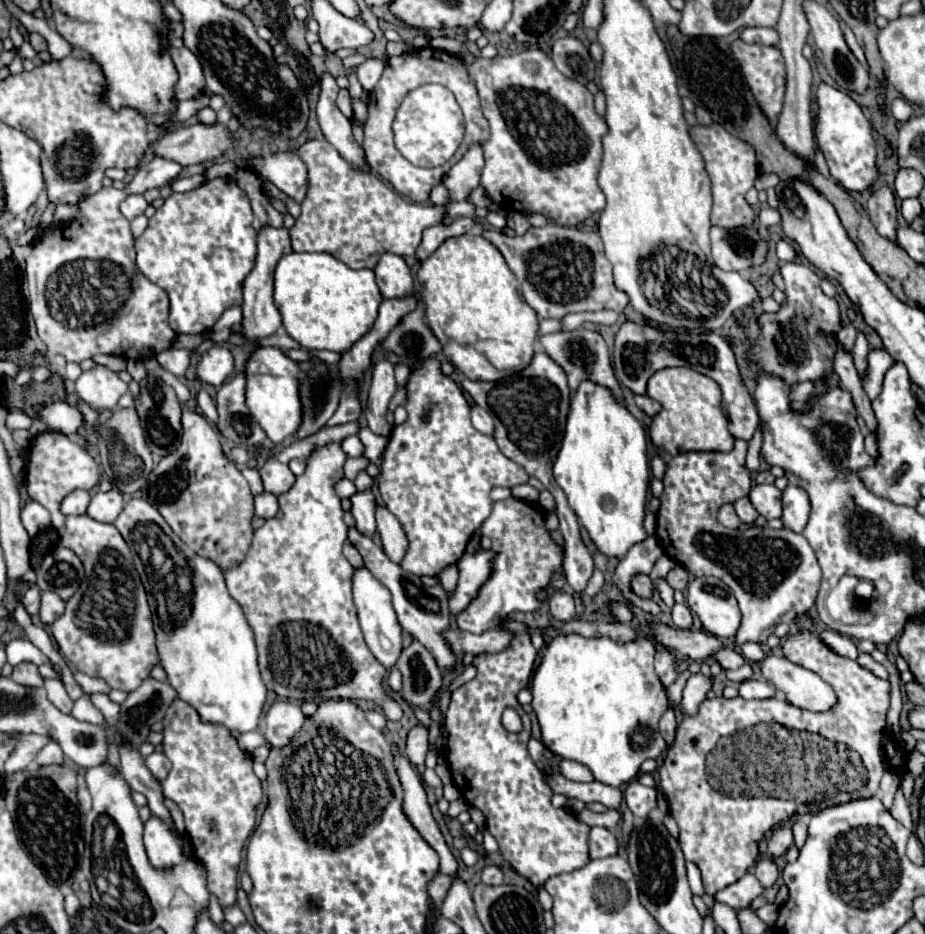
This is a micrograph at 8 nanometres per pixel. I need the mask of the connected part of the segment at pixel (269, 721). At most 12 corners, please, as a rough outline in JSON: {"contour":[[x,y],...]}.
{"contour":[[275,701],[265,715],[265,739],[285,747],[303,727],[301,707]]}

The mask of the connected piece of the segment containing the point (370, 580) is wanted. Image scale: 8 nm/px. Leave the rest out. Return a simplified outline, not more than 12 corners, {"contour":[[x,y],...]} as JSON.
{"contour":[[365,567],[353,573],[353,601],[367,647],[391,669],[401,625],[389,589]]}

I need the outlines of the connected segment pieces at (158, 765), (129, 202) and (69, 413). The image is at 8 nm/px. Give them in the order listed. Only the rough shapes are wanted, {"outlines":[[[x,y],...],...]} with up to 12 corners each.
{"outlines":[[[161,751],[145,757],[145,765],[157,779],[165,779],[171,763]],[[127,195],[121,213],[127,219],[143,215],[147,201],[143,195]],[[65,401],[43,405],[37,419],[51,431],[75,435],[81,413]]]}

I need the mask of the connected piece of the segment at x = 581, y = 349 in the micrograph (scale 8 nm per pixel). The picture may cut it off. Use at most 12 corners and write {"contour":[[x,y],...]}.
{"contour":[[595,331],[539,339],[571,391],[591,379],[623,399],[609,349]]}

